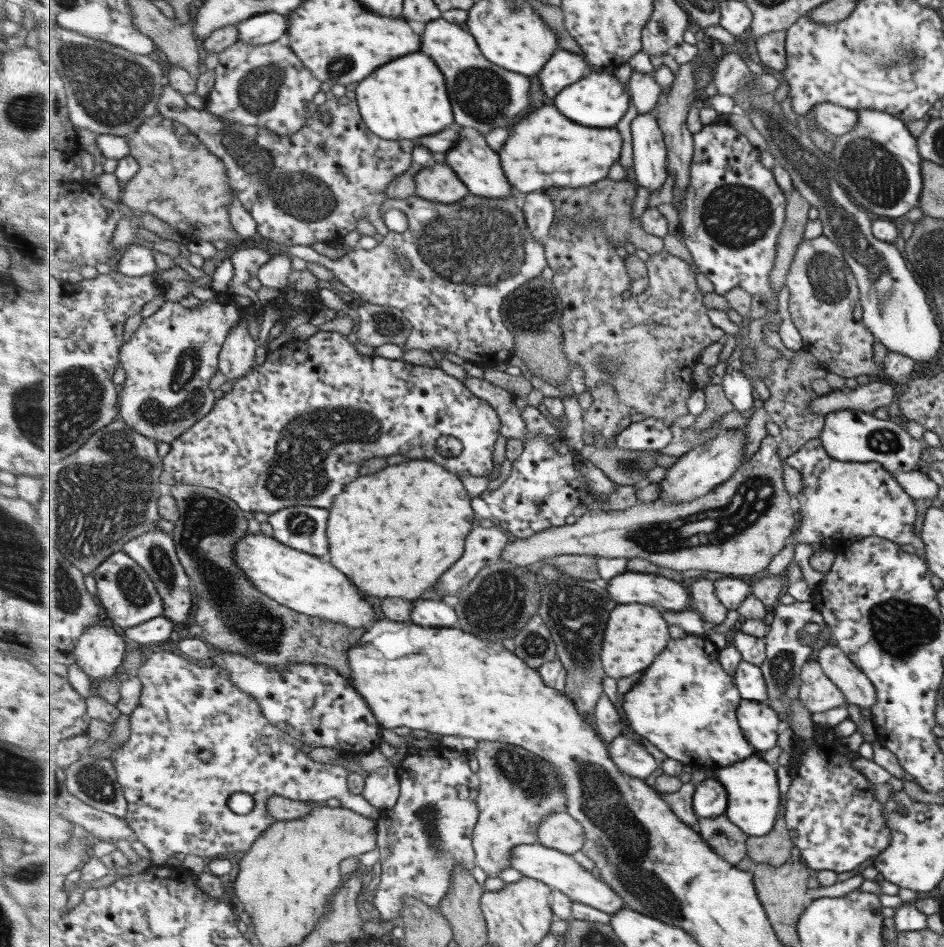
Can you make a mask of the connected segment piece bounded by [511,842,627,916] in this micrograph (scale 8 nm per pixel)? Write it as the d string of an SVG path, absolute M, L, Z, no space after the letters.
M539 842L530 845L519 845L518 848L515 848L511 867L519 871L523 877L535 878L535 880L546 882L553 889L562 890L574 902L592 906L609 913L611 916L618 910L627 907L626 902L622 900L605 879L602 877L600 879L595 878L591 871L585 870L579 862L575 862L572 855L546 847Z

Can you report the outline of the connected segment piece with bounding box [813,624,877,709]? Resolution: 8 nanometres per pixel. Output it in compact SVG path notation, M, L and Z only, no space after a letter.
M820 625L820 631L813 636L826 640L817 652L817 661L831 683L846 696L847 703L856 705L859 709L871 708L877 702L875 688L855 662L840 647L834 645L826 625Z

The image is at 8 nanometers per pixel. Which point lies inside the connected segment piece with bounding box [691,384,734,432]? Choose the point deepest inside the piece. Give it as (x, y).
(717, 404)

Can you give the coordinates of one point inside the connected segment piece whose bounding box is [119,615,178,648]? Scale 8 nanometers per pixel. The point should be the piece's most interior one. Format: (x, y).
(159, 629)

